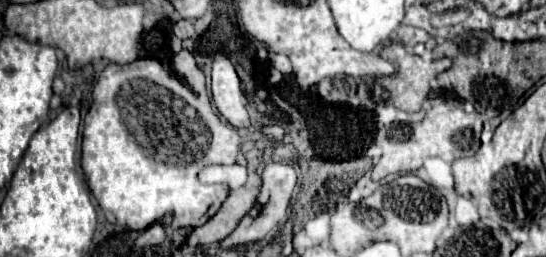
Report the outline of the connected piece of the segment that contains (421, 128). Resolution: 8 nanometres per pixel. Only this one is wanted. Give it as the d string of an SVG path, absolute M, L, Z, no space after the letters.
M435 106L427 112L427 116L417 124L391 124L381 126L377 130L375 142L381 146L383 156L379 160L379 166L373 168L373 180L379 182L381 178L389 174L405 174L405 172L417 172L423 162L431 156L439 156L447 162L453 162L463 156L471 156L479 148L479 136L481 136L481 114L467 114L461 108L447 108L447 106Z

